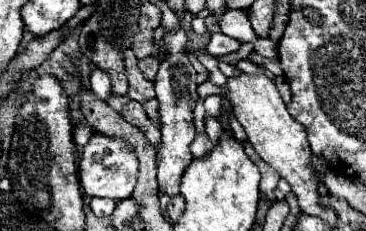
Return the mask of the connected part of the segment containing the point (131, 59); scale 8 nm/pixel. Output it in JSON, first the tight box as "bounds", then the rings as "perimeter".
{"bounds":[126,51,154,103],"perimeter":[[[128,51],[126,53],[126,73],[128,73],[128,83],[130,83],[128,97],[138,101],[138,103],[146,103],[148,99],[154,99],[154,85],[144,79],[136,61],[138,59]]]}

